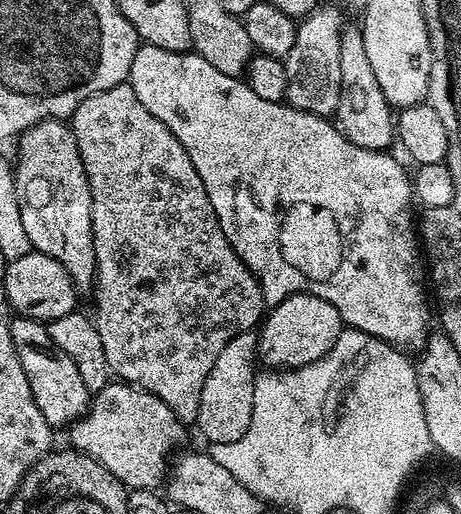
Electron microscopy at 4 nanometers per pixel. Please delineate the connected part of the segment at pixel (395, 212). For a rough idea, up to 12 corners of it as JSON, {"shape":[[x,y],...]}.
{"shape":[[141,45],[269,308],[430,334],[412,175],[331,118]]}

